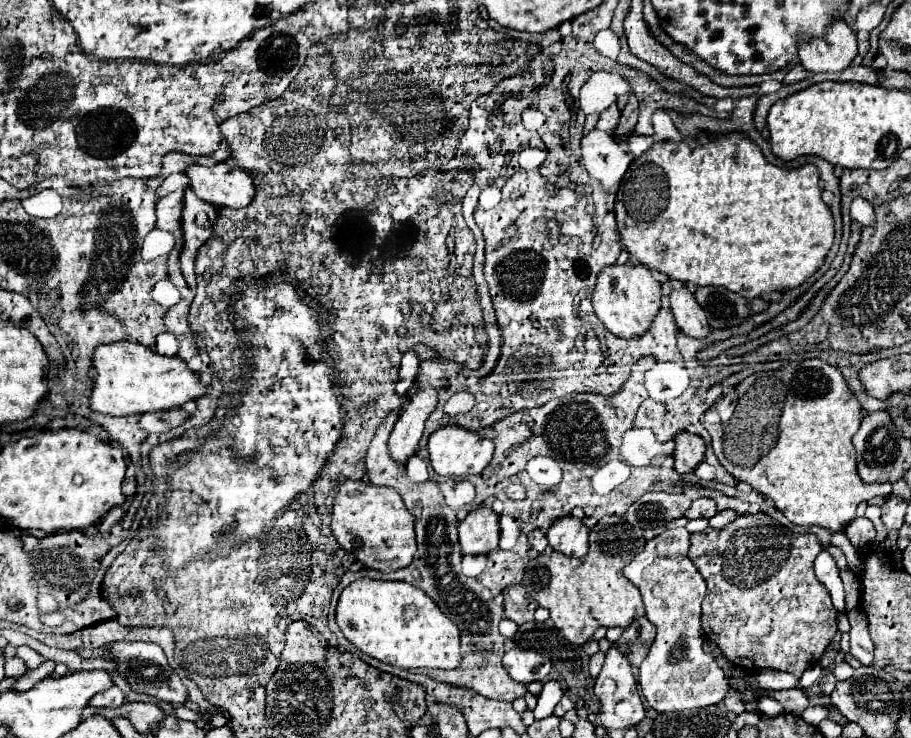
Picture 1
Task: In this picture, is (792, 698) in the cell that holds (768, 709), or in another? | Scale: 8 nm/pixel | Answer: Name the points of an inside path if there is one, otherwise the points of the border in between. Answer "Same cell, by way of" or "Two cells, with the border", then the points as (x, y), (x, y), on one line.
Two cells, with the border (762, 693), (764, 696), (774, 698), (774, 700), (777, 700), (783, 706), (784, 713)

